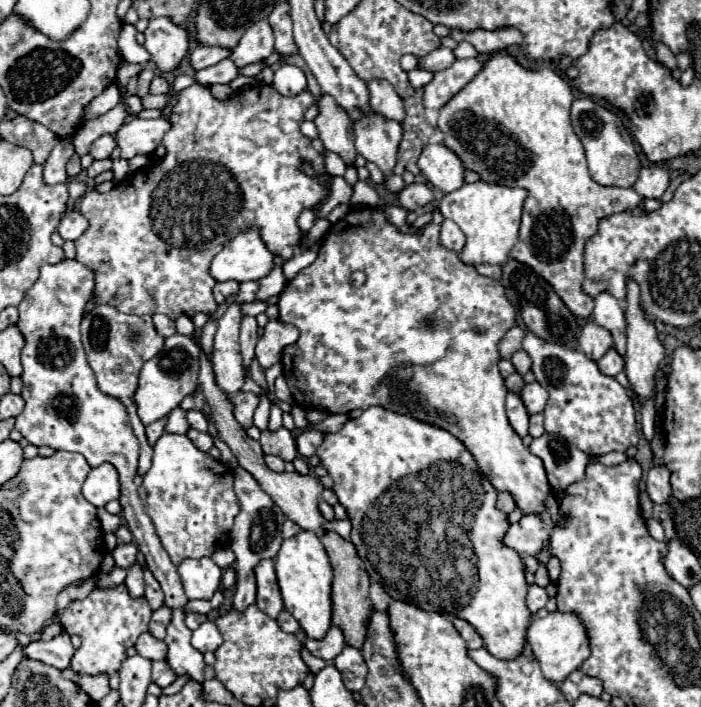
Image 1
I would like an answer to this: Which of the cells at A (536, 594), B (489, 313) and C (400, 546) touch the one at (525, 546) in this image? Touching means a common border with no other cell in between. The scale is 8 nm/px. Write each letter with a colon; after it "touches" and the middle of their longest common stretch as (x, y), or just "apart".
A: apart
B: touches (541, 517)
C: touches (507, 545)

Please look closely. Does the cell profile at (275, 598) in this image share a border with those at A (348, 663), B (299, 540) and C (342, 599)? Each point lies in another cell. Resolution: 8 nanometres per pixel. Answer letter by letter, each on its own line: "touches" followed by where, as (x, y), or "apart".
A: apart
B: touches (278, 584)
C: apart

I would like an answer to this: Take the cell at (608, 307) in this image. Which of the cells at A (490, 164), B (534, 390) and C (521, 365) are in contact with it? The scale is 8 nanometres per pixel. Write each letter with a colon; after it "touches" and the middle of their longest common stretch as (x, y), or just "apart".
A: touches (593, 306)
B: apart
C: apart

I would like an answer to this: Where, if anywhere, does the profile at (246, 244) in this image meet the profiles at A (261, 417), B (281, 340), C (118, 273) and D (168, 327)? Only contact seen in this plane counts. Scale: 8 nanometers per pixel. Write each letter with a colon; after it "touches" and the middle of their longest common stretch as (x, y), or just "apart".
A: apart
B: apart
C: touches (231, 239)
D: apart

